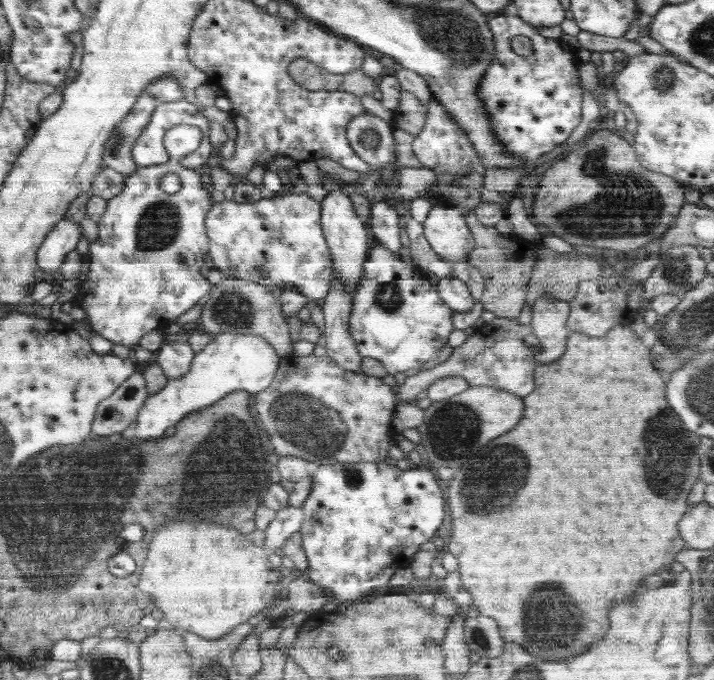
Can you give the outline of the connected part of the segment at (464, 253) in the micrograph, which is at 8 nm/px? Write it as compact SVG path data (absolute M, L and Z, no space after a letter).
M433 204L423 223L423 234L441 259L458 263L467 260L474 250L470 226L466 224L466 216L456 207Z

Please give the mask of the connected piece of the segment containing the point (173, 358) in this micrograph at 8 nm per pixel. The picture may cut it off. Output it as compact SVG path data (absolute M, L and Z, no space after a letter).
M188 341L164 342L164 345L154 354L152 361L164 371L167 379L174 380L190 370L195 355Z

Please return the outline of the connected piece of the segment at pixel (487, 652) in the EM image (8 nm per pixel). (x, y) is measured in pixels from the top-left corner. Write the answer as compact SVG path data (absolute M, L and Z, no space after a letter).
M484 615L465 617L464 642L478 658L497 658L504 652L505 643L498 632L498 623Z

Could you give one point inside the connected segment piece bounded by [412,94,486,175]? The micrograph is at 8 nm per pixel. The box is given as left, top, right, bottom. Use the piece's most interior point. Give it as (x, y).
(442, 145)

